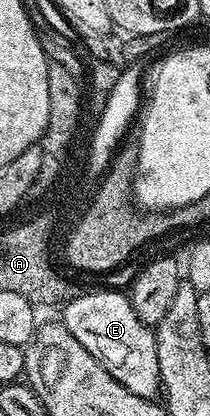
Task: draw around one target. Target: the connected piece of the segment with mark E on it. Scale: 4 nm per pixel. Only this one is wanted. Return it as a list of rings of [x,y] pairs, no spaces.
[[[115,289],[87,292],[81,292],[63,306],[62,323],[126,391],[134,391],[139,397],[155,398],[161,392],[155,332],[138,319],[131,300],[123,292]]]

